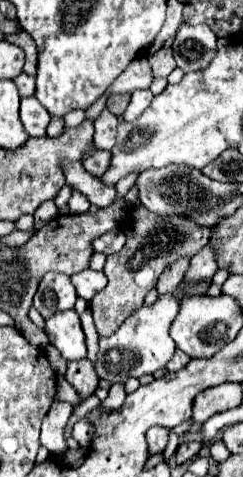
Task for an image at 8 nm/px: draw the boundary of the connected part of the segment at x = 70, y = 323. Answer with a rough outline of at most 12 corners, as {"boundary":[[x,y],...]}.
{"boundary":[[58,311],[44,319],[50,343],[64,359],[86,357],[78,313]]}

